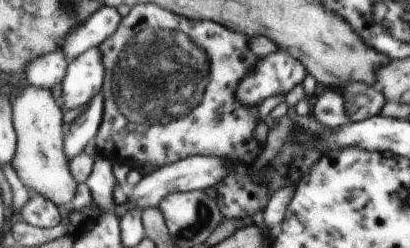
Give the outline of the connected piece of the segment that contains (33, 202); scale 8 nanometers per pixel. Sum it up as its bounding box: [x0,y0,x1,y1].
[19,195,60,229]

